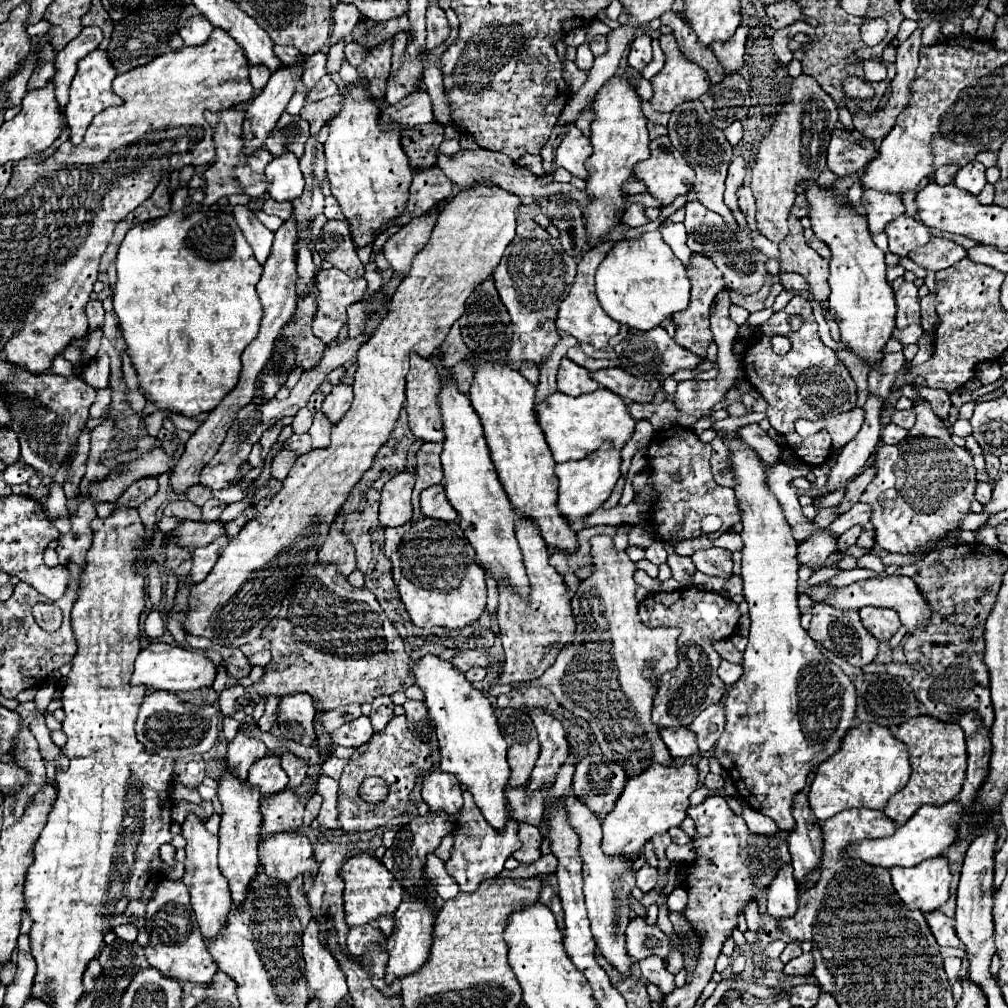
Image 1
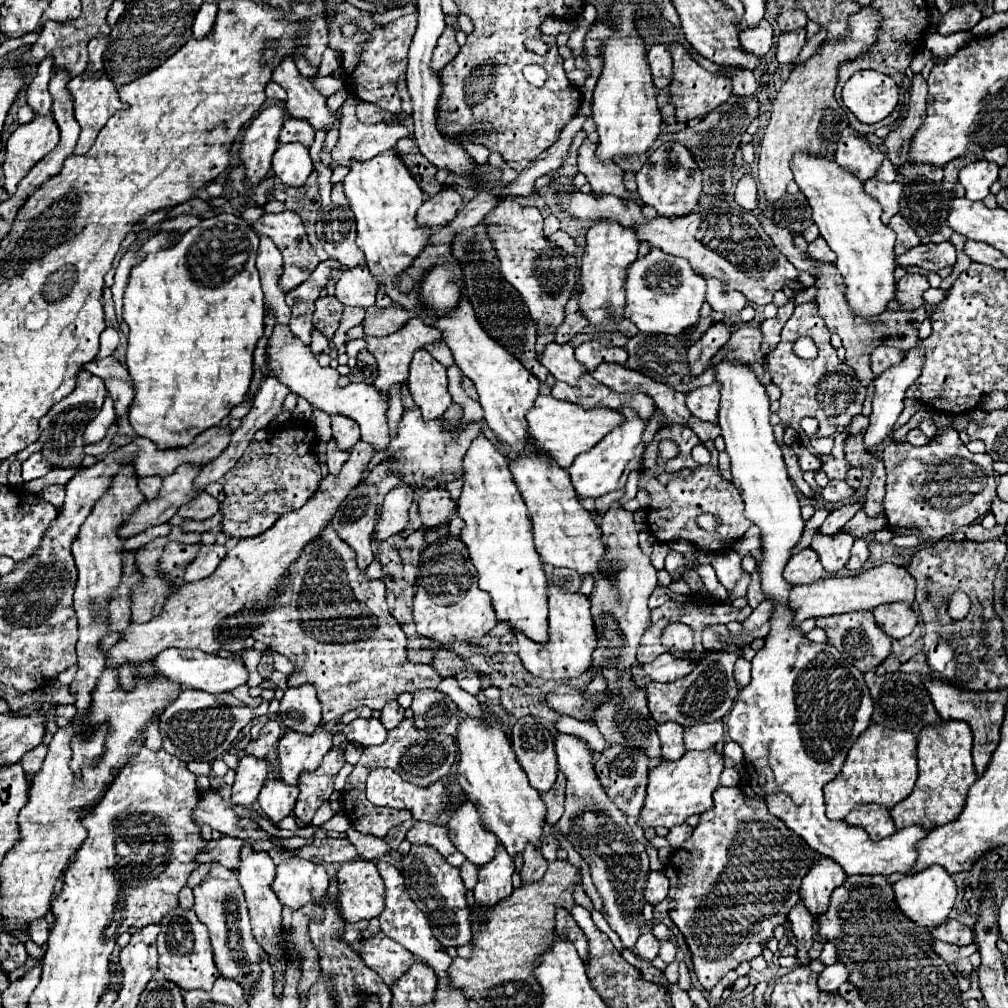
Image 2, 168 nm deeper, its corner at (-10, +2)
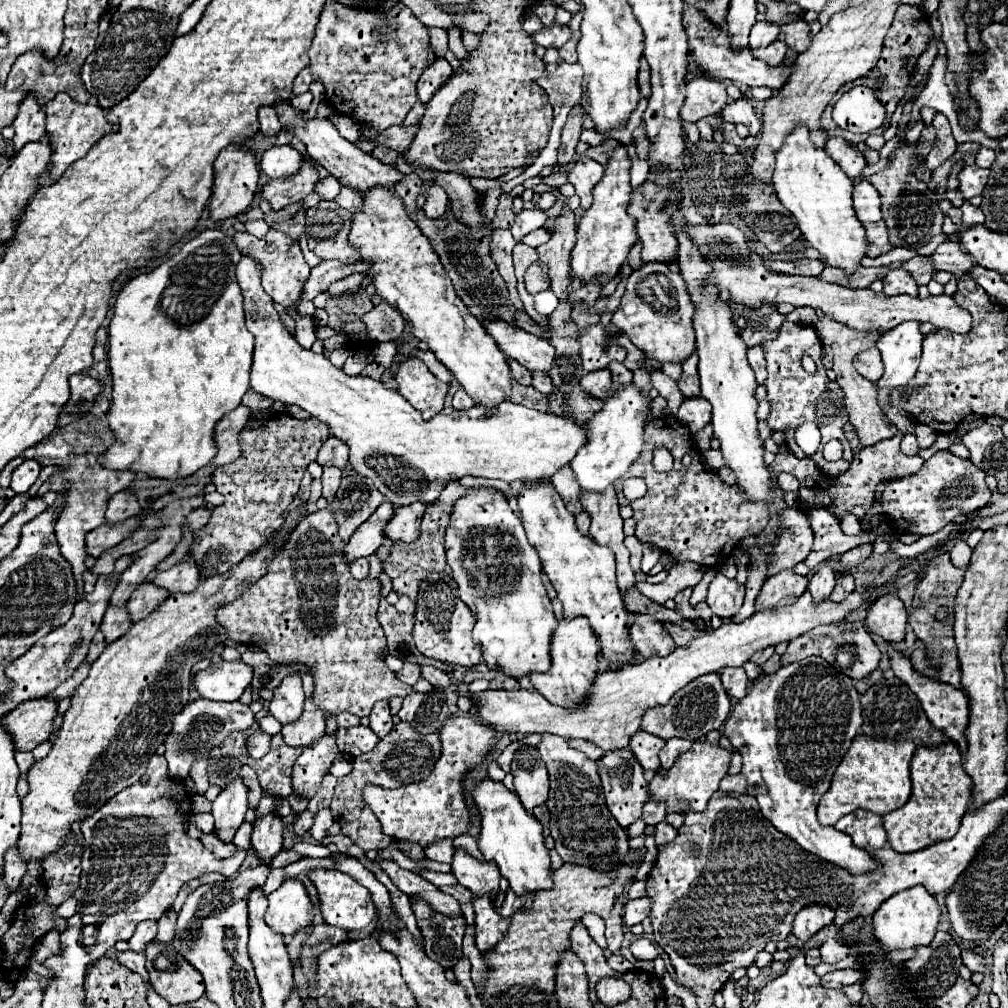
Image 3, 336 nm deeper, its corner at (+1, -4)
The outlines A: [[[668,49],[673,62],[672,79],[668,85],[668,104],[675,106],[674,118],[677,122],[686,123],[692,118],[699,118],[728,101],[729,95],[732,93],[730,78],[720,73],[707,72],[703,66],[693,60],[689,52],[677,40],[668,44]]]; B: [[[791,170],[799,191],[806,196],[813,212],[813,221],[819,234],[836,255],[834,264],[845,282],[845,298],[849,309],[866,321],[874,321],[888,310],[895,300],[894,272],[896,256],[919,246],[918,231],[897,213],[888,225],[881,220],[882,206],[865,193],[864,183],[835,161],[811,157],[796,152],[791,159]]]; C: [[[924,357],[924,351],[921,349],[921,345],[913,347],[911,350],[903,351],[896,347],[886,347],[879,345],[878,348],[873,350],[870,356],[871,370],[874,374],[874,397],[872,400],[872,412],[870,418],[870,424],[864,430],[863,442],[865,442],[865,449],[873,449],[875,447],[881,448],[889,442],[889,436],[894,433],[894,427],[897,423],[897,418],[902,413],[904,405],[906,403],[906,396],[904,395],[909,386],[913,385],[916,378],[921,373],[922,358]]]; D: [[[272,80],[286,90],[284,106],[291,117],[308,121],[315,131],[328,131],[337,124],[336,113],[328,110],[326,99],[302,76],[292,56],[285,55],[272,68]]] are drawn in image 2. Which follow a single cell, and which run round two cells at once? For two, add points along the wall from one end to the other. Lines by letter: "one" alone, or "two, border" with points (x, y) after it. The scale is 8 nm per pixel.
A: one
B: two, border (888, 224), (895, 235), (893, 251), (896, 255)
C: two, border (904, 353), (901, 361), (887, 367), (874, 377)
D: one

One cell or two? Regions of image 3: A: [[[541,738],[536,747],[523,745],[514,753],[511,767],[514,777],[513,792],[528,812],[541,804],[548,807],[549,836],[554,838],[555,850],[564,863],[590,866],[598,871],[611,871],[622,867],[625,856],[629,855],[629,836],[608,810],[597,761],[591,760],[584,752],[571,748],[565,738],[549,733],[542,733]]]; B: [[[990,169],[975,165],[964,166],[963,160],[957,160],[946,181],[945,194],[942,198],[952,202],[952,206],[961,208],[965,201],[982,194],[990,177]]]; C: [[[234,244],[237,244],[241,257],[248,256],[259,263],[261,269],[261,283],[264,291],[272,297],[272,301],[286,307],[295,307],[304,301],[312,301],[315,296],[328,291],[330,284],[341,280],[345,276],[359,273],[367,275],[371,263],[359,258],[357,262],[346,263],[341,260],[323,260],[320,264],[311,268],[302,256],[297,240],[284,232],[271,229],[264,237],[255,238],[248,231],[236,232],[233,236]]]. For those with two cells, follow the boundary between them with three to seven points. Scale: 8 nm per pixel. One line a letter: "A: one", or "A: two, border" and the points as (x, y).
A: two, border (535, 747), (547, 770), (548, 795), (545, 803)
B: two, border (964, 166), (956, 176), (959, 193), (965, 200)
C: two, border (311, 268), (307, 280), (302, 286), (302, 294), (298, 299), (299, 302)

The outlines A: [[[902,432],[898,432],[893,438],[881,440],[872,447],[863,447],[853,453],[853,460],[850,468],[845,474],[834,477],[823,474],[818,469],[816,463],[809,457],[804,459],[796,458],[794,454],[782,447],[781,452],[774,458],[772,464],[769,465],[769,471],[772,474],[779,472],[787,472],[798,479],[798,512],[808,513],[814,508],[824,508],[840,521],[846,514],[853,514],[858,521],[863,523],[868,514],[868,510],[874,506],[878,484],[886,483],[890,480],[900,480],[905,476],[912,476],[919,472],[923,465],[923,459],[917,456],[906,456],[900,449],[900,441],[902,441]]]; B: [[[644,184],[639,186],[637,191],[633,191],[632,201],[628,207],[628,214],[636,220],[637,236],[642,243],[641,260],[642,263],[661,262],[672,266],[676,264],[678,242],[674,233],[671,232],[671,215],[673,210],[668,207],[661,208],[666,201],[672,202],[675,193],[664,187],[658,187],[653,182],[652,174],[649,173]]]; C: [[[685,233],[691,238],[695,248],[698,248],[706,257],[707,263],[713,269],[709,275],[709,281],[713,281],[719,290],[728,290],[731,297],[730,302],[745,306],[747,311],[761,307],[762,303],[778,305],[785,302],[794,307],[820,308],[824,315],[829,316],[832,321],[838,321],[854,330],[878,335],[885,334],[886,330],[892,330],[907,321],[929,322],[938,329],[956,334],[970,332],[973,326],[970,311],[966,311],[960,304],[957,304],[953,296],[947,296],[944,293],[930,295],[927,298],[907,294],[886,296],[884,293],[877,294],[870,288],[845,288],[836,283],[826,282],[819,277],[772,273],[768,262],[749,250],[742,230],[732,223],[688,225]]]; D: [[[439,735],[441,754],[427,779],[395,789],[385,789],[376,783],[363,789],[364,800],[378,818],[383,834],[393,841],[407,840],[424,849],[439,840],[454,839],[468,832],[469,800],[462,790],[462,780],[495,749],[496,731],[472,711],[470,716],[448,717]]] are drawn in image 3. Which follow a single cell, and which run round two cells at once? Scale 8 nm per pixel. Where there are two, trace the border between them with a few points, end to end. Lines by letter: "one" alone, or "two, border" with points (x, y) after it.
A: one
B: one
C: one
D: one

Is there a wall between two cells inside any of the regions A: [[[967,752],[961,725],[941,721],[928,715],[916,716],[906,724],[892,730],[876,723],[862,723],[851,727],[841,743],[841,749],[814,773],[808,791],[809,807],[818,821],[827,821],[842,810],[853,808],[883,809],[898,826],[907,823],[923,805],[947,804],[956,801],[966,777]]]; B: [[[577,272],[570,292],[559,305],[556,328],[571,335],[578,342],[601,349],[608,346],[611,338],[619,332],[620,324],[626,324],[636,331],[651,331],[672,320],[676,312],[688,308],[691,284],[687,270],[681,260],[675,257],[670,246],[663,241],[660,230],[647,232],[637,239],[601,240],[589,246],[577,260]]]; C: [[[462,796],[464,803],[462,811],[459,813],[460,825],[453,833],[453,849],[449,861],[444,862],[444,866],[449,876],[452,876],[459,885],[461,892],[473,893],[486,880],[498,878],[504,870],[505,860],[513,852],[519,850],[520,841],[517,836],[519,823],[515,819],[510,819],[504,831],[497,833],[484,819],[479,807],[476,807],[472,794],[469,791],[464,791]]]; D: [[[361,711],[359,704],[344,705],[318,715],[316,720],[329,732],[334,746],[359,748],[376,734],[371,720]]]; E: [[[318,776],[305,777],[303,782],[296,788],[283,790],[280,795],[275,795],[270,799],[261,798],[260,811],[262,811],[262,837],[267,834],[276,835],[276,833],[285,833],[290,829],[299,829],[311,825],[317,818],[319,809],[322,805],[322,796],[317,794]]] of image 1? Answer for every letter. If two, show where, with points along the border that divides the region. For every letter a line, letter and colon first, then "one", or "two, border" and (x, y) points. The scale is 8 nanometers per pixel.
A: two, border (893, 730), (891, 732), (908, 749), (909, 776), (907, 782), (886, 802), (883, 809)
B: two, border (615, 242), (610, 252), (597, 267), (594, 276), (594, 286), (598, 303), (619, 324)
C: one
D: two, border (361, 716), (344, 722), (330, 734)
E: two, border (316, 793), (304, 806), (302, 826)

